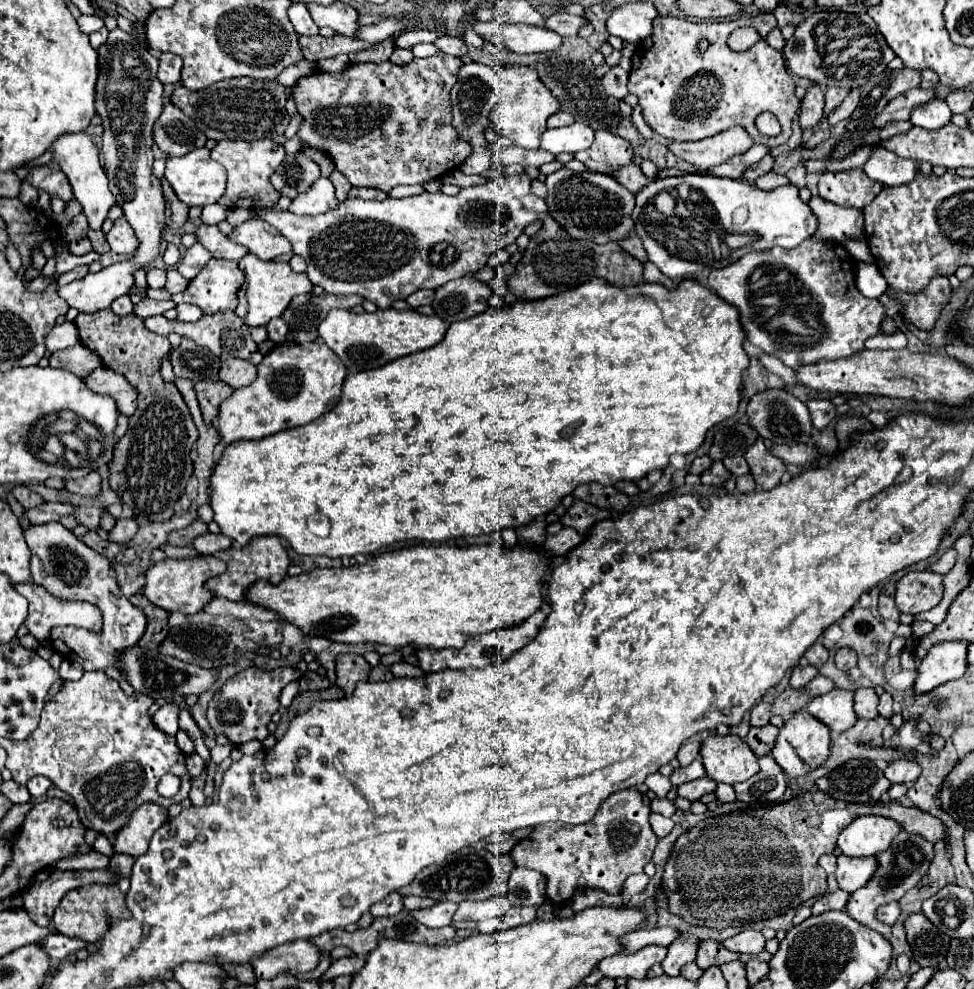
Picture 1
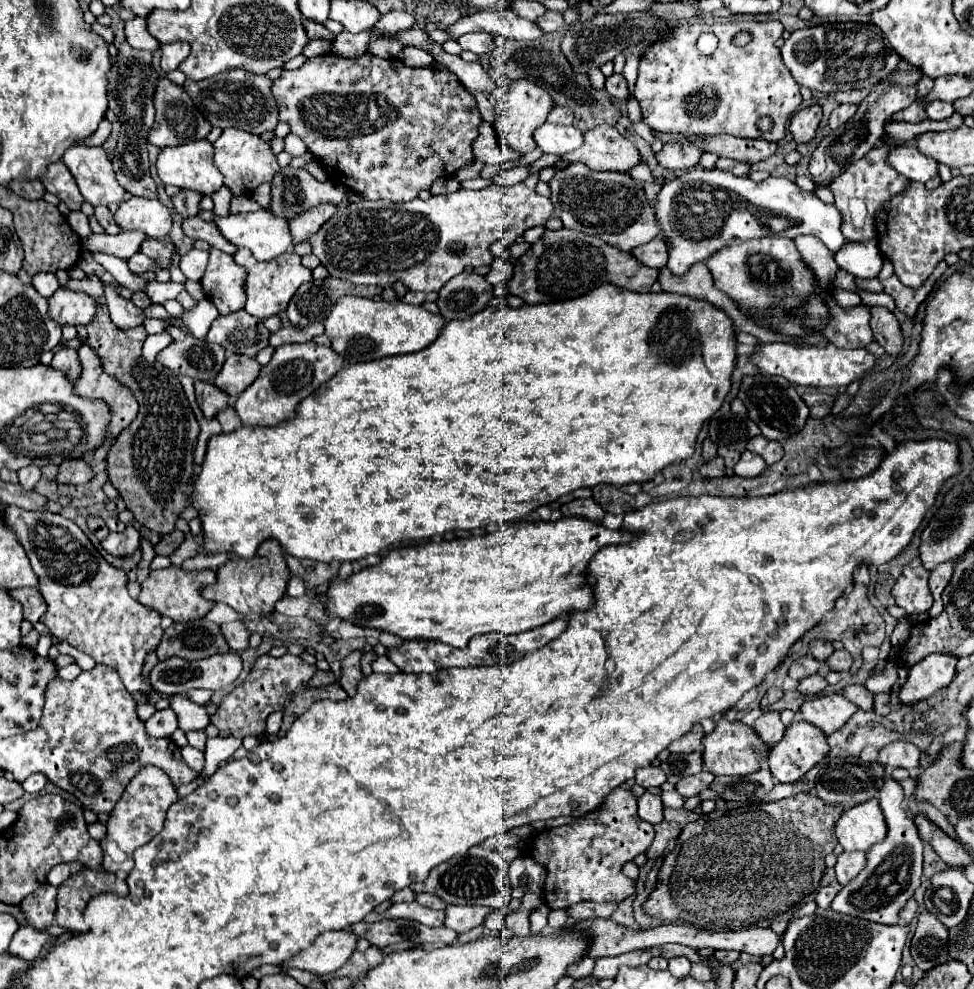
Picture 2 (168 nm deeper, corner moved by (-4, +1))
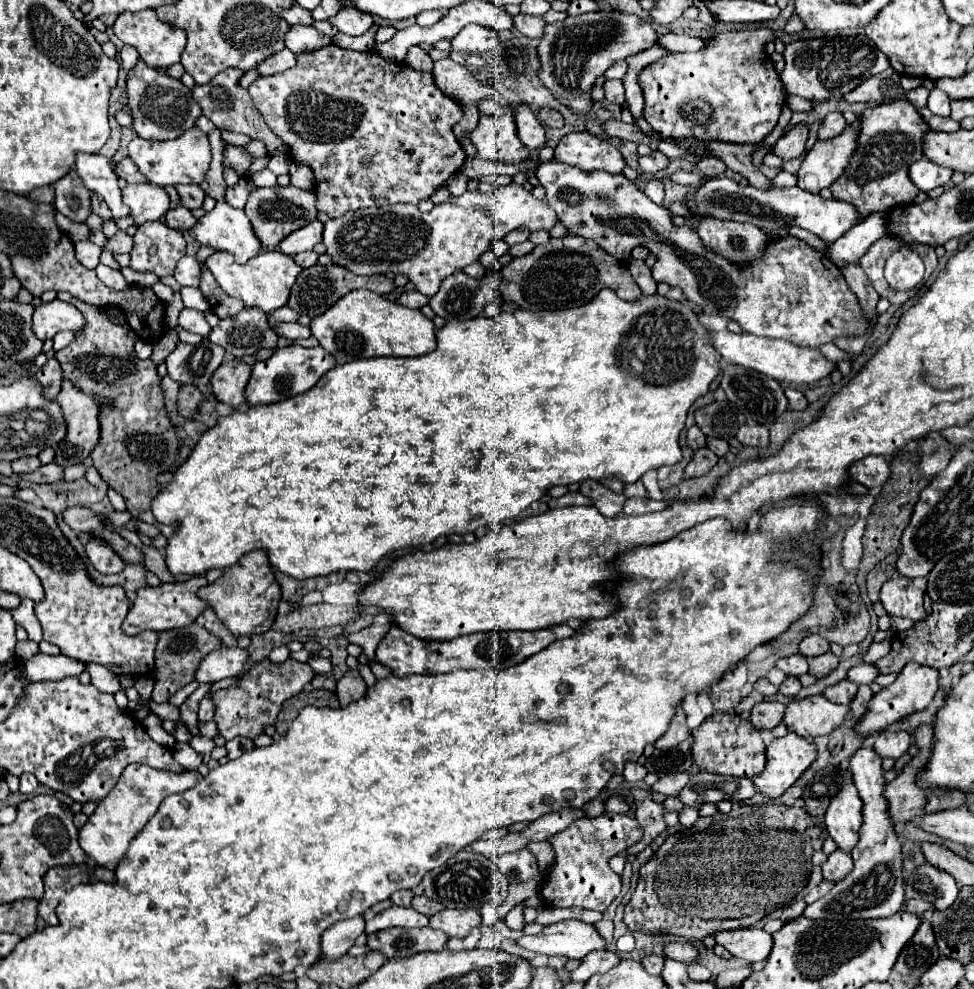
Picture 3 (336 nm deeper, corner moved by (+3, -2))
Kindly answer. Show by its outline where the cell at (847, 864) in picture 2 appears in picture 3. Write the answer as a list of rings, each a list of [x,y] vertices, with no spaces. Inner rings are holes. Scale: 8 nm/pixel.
[[[838,848],[822,864],[822,876],[824,876],[824,880],[832,880],[832,882],[842,880],[850,870],[852,870],[852,858],[850,858],[850,854],[846,854],[846,852],[838,850]]]

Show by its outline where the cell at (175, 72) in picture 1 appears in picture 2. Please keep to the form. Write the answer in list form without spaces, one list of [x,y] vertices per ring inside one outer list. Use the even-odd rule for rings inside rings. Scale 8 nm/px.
[[[187,43],[161,45],[161,51],[163,51],[163,55],[161,55],[161,69],[165,73],[169,73],[169,71],[177,69],[185,61],[185,57],[189,55],[189,45]]]

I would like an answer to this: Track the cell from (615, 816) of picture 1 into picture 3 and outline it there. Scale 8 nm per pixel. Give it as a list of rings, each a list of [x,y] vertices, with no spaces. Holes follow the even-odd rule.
[[[602,814],[598,818],[580,818],[566,830],[548,838],[554,846],[554,866],[540,888],[540,896],[548,906],[578,906],[604,912],[620,894],[620,876],[610,870],[608,860],[624,854],[626,848],[642,838],[640,824],[626,814]]]

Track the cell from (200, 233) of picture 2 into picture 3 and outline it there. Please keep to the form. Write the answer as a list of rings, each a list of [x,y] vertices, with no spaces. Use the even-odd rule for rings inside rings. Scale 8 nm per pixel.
[[[180,204],[180,206],[176,206],[176,208],[172,208],[172,210],[166,212],[164,222],[166,222],[168,226],[172,226],[172,228],[190,230],[190,228],[196,224],[196,218],[190,214],[188,208],[184,208],[184,206]]]

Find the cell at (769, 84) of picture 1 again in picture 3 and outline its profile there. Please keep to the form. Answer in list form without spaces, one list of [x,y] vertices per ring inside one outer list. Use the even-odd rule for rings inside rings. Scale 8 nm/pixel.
[[[774,30],[722,32],[708,40],[700,52],[668,54],[640,72],[644,92],[644,118],[664,138],[696,140],[694,146],[680,146],[690,156],[710,156],[710,142],[758,144],[776,126],[786,102],[784,84],[764,52],[764,42],[774,40]]]

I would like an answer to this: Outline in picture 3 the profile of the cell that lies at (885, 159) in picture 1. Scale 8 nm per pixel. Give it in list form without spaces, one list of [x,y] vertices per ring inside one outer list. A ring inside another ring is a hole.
[[[922,158],[910,166],[910,178],[922,192],[928,192],[932,188],[948,184],[952,174],[954,174],[952,168],[940,166],[928,158]]]

